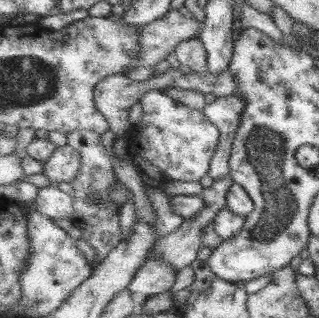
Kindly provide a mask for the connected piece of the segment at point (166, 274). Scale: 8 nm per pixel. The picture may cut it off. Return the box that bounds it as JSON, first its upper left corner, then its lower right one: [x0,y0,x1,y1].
[130,258,177,299]

